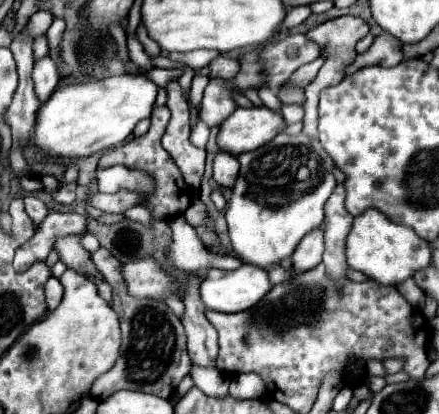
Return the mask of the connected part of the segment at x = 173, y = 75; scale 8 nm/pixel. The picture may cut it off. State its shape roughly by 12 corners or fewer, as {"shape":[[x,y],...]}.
{"shape":[[151,69],[151,81],[165,87],[169,81],[179,79],[179,69]]}

